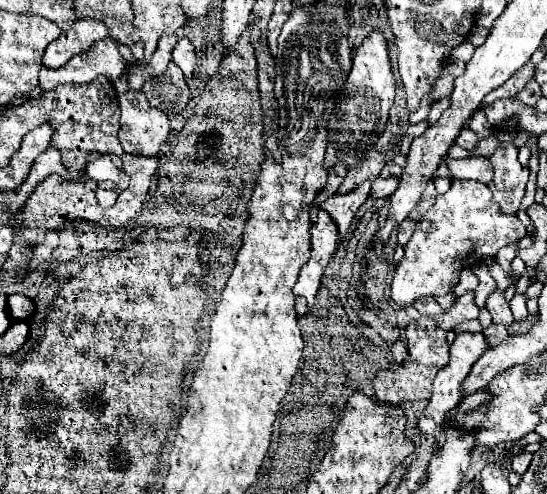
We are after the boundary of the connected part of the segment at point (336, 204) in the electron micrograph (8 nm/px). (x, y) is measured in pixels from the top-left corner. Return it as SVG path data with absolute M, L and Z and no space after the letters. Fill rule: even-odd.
M362 182L362 186L358 186L358 190L352 190L350 194L334 194L334 198L322 202L322 208L338 224L340 238L344 238L348 226L352 224L358 208L364 204L368 194L370 194L370 182Z

